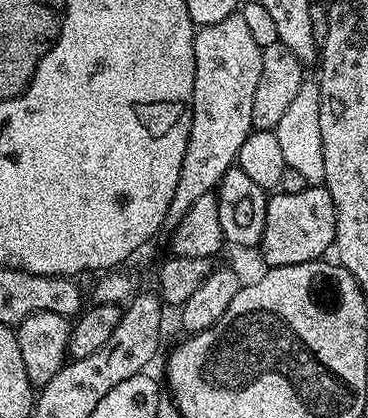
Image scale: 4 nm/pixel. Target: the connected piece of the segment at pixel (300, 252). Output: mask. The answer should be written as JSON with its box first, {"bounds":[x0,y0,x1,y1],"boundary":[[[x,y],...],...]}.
{"bounds":[258,184,335,267],"boundary":[[[309,184],[303,192],[288,193],[275,192],[267,199],[265,224],[263,235],[259,241],[258,253],[263,253],[268,267],[288,266],[289,264],[305,264],[322,259],[326,250],[330,251],[335,245],[335,205],[333,196],[329,196],[326,186],[322,184]]]}

